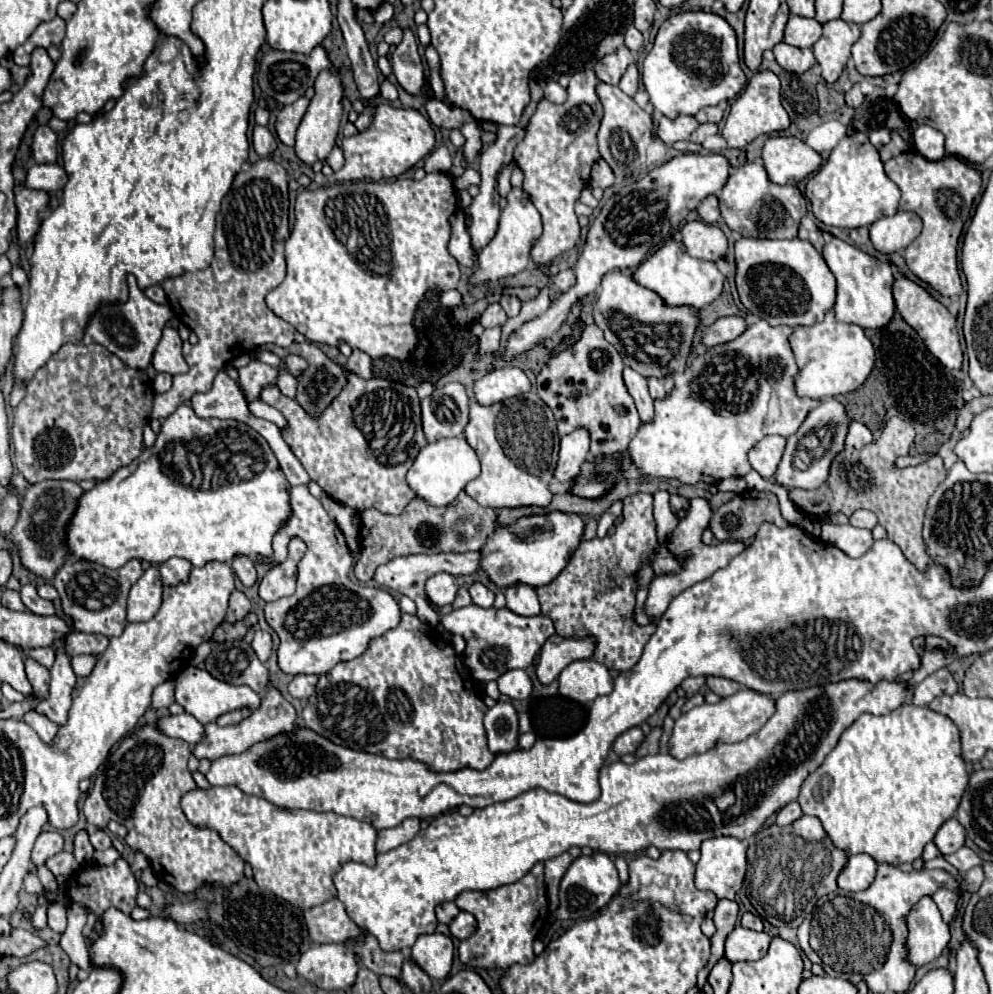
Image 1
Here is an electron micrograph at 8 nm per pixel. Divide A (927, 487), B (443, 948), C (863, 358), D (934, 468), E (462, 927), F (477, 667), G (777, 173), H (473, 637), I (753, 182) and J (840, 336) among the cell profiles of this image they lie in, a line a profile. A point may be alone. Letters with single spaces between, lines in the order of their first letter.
A D
B
C J
E
F H
G
I

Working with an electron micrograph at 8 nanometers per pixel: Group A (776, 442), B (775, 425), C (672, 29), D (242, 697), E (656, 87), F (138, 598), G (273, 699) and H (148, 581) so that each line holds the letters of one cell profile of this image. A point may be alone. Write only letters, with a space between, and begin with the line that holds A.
A
B
C E
D
F H
G

